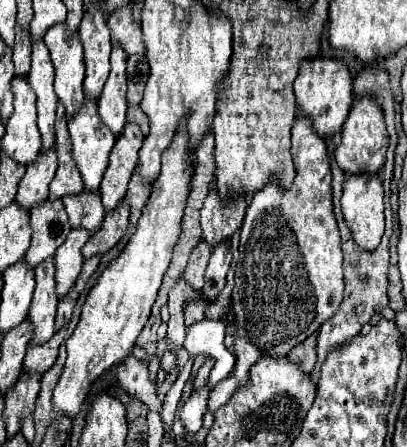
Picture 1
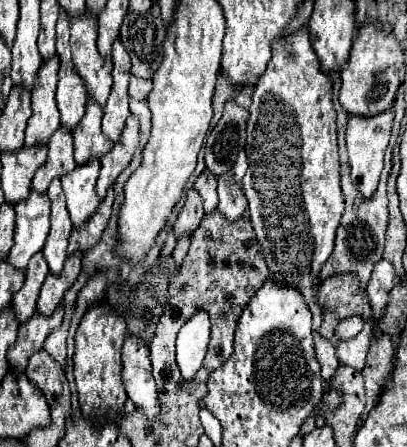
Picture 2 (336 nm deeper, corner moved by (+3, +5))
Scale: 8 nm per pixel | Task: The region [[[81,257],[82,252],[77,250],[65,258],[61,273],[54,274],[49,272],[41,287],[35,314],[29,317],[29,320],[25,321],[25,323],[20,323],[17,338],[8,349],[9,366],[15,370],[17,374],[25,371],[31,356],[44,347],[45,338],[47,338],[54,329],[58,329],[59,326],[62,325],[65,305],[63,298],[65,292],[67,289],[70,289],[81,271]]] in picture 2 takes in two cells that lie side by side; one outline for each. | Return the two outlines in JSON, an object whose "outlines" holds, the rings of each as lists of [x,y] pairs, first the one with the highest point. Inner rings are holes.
{"outlines":[[[[77,250],[65,258],[61,273],[54,274],[49,272],[41,287],[36,312],[41,313],[43,316],[48,316],[52,315],[55,309],[58,309],[65,292],[70,289],[81,271],[81,257],[82,252]]],[[[62,299],[52,315],[43,316],[35,312],[28,321],[20,323],[17,338],[8,349],[9,366],[17,374],[25,371],[31,356],[44,347],[45,338],[62,325],[64,305]]]]}

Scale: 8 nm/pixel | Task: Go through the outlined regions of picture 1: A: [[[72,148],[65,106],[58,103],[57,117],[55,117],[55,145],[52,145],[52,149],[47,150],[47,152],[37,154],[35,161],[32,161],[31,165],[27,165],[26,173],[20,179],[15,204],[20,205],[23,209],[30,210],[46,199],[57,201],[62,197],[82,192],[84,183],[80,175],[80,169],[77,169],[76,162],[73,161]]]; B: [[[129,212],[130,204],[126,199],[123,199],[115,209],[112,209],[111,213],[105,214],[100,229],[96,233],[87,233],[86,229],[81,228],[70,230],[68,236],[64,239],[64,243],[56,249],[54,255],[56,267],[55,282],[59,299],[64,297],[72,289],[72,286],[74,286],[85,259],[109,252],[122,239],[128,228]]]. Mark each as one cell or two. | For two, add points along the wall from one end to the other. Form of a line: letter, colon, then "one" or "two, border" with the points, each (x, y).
A: two, border (55, 145), (57, 165), (48, 187), (49, 198)
B: two, border (91, 233), (80, 249), (81, 254), (85, 258)

